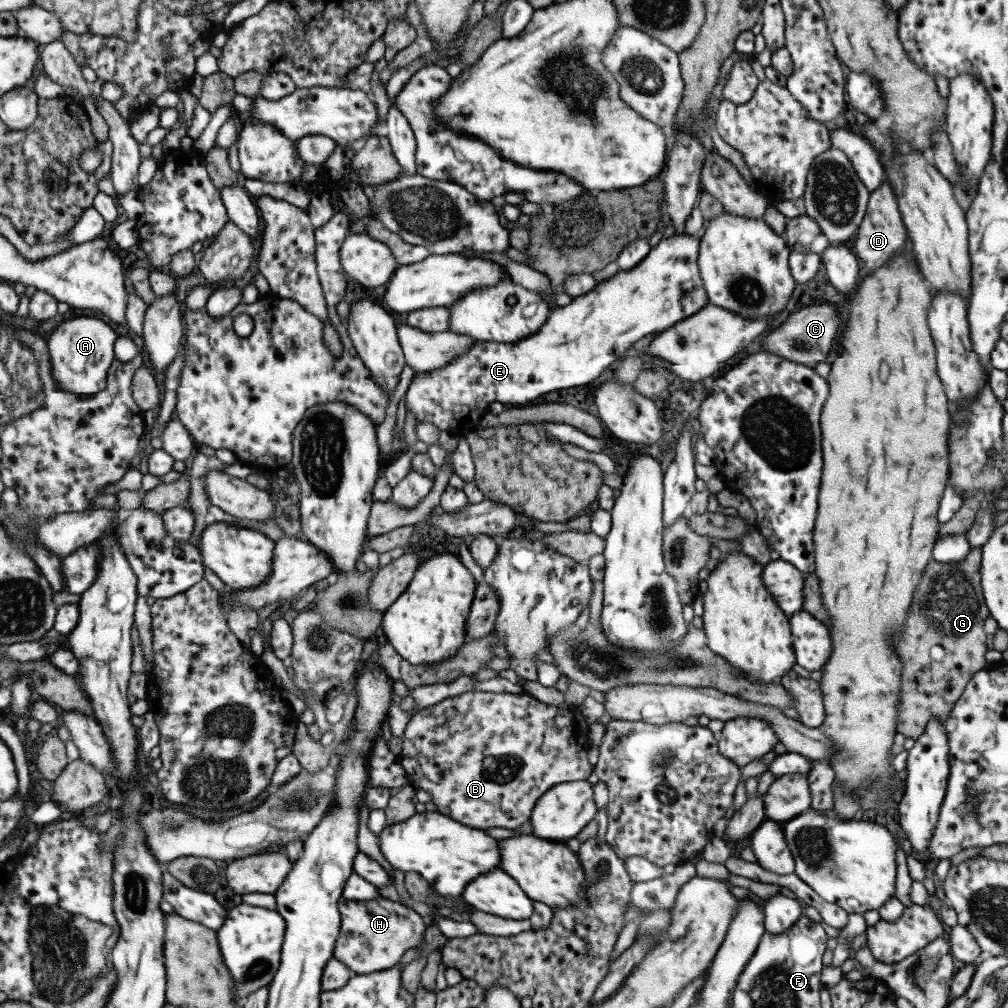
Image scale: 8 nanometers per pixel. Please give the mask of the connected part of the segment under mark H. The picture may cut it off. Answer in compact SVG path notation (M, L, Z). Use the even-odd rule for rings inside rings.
M342 897L338 903L341 932L333 957L355 974L372 974L389 970L400 963L408 949L424 942L427 921L414 909L390 899L353 901Z

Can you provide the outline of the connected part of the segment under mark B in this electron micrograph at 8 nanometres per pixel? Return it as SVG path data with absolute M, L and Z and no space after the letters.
M468 691L458 696L447 698L430 708L421 708L416 715L406 725L402 735L402 750L398 755L399 763L406 771L407 784L412 785L415 789L426 790L431 794L431 801L434 802L439 813L457 820L460 824L478 829L487 828L508 828L516 830L529 822L532 816L532 809L537 800L545 795L555 784L574 782L577 780L588 780L593 771L593 765L588 762L586 755L591 747L587 740L589 723L578 706L568 705L567 709L551 706L539 701L529 692L521 694L507 692L483 692Z

